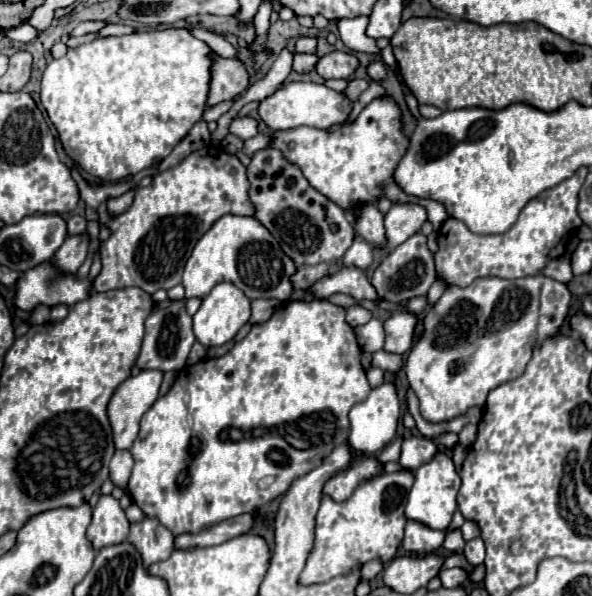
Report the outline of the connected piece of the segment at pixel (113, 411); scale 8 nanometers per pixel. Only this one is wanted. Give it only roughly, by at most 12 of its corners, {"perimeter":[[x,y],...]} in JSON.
{"perimeter":[[163,373],[123,381],[107,407],[117,449],[131,449]]}

